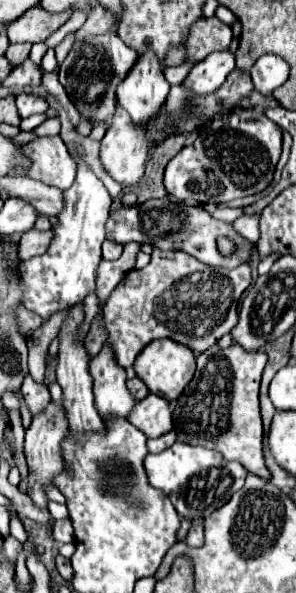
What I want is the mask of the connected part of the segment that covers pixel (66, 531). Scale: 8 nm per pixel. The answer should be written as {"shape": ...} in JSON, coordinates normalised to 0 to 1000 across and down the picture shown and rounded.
{"shape":[[[230,875],[176,882],[176,902],[196,916],[243,916],[250,912],[250,889]]]}

